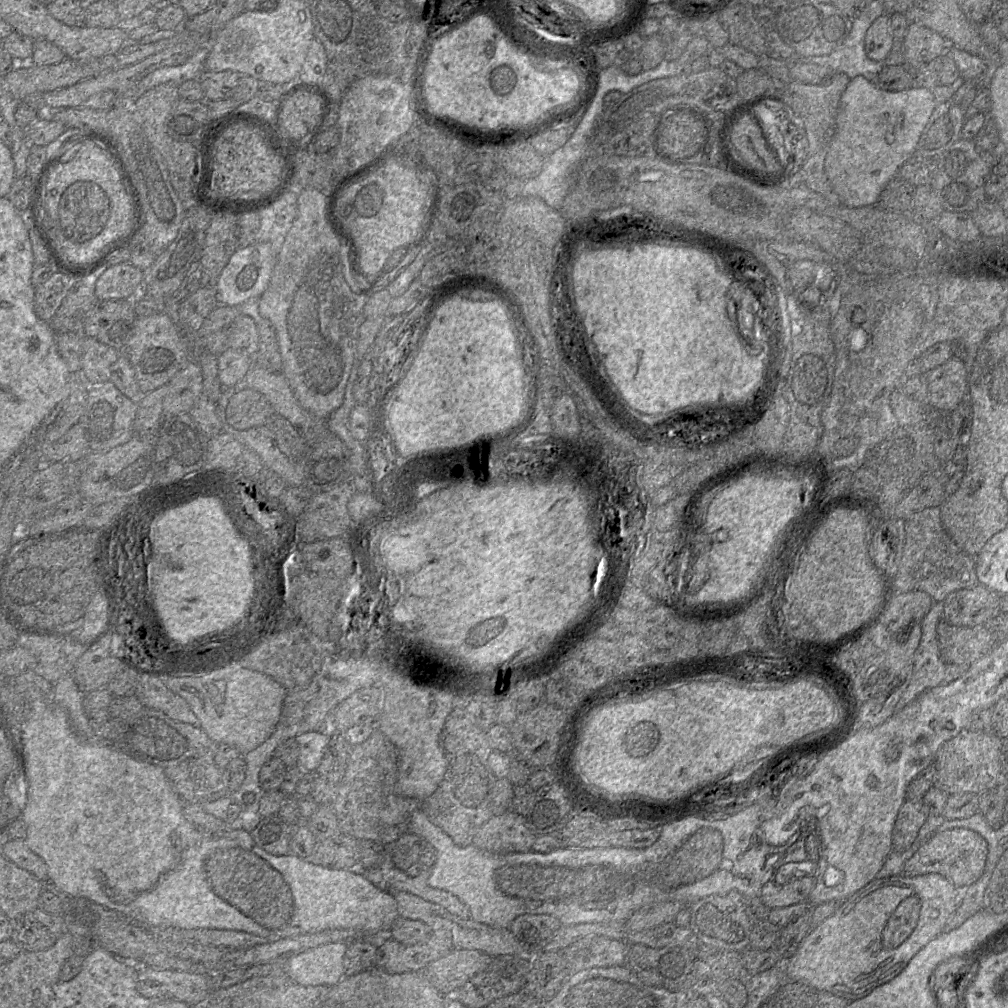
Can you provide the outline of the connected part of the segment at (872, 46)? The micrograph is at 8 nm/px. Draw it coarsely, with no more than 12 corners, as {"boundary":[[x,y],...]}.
{"boundary":[[879,16],[865,36],[868,58],[884,61],[895,38],[889,16]]}

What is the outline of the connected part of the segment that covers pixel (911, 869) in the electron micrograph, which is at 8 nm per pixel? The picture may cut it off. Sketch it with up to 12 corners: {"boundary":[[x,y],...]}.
{"boundary":[[935,832],[907,860],[909,877],[936,873],[965,889],[983,874],[986,840]]}

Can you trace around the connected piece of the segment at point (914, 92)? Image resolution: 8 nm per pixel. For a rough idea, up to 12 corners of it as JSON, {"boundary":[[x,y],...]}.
{"boundary":[[850,79],[825,173],[841,205],[877,204],[935,107],[924,87]]}

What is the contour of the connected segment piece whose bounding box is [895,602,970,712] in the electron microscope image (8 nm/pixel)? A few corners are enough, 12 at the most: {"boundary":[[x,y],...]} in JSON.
{"boundary":[[943,603],[921,620],[912,676],[895,706],[958,679],[970,665],[947,663],[937,640]]}

